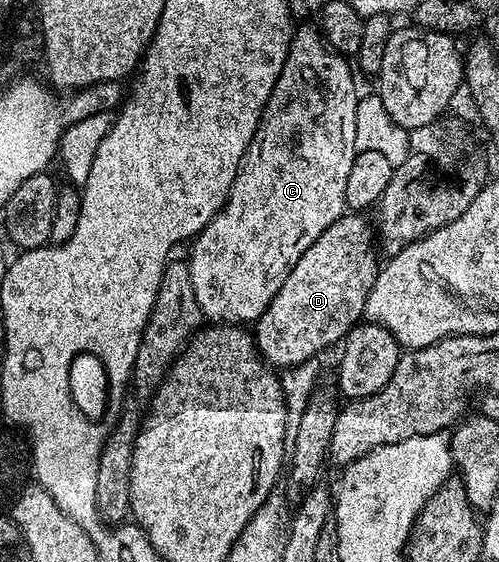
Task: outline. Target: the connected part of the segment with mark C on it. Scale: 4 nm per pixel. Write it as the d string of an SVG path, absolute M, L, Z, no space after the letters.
M314 24L303 25L294 30L289 55L283 64L281 75L269 95L269 103L263 108L263 114L259 120L257 131L249 143L249 147L243 156L243 163L237 171L237 179L231 188L229 199L223 205L223 210L211 220L198 237L190 242L191 257L187 261L189 275L193 279L193 295L197 295L200 314L211 323L254 323L259 320L259 316L269 307L273 295L281 291L281 283L285 283L285 275L293 271L293 265L313 243L317 243L317 235L325 231L338 217L344 216L347 204L345 203L345 179L349 179L349 170L353 167L353 159L357 152L355 148L355 136L357 135L357 107L359 106L360 94L355 93L355 77L351 74L353 65L342 53L336 53L327 44L322 32Z

